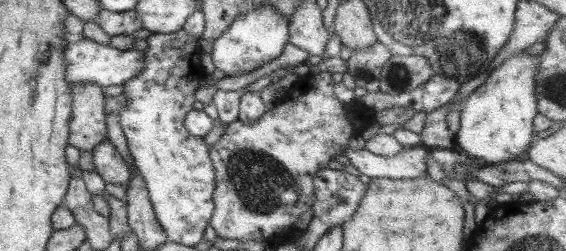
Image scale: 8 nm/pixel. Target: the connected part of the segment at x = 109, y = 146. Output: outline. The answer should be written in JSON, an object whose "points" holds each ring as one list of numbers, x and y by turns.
{"points":[[107,137,92,149,96,172,107,182,127,187,131,172,124,157]]}

